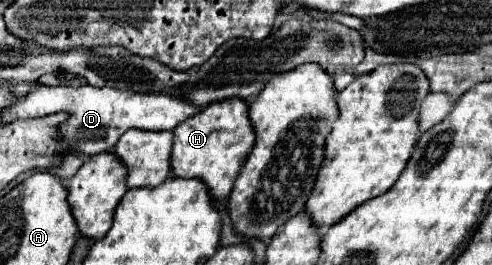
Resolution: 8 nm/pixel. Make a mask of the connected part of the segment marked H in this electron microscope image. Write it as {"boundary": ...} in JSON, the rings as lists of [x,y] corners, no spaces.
{"boundary":[[[237,98],[213,102],[205,106],[199,114],[183,120],[173,130],[173,176],[207,180],[207,188],[213,200],[225,198],[233,188],[245,156],[253,148],[253,142],[255,134],[249,122],[247,104]]]}

